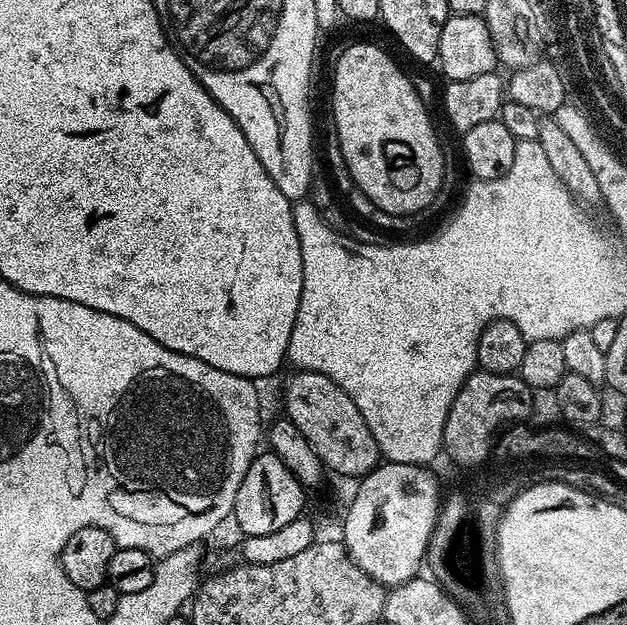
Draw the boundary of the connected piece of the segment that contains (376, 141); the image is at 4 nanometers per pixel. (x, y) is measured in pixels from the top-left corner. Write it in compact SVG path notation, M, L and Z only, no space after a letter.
M352 44L337 58L336 73L332 76L332 120L355 187L370 202L390 214L407 217L431 206L444 184L444 152L428 117L428 108L420 101L415 86L378 45Z

